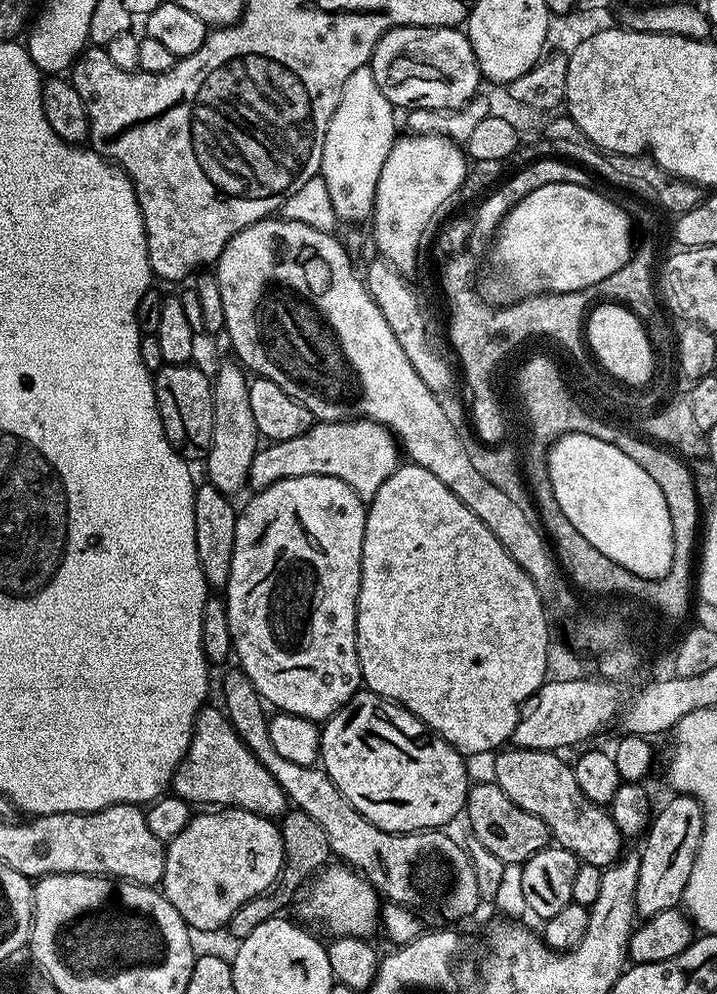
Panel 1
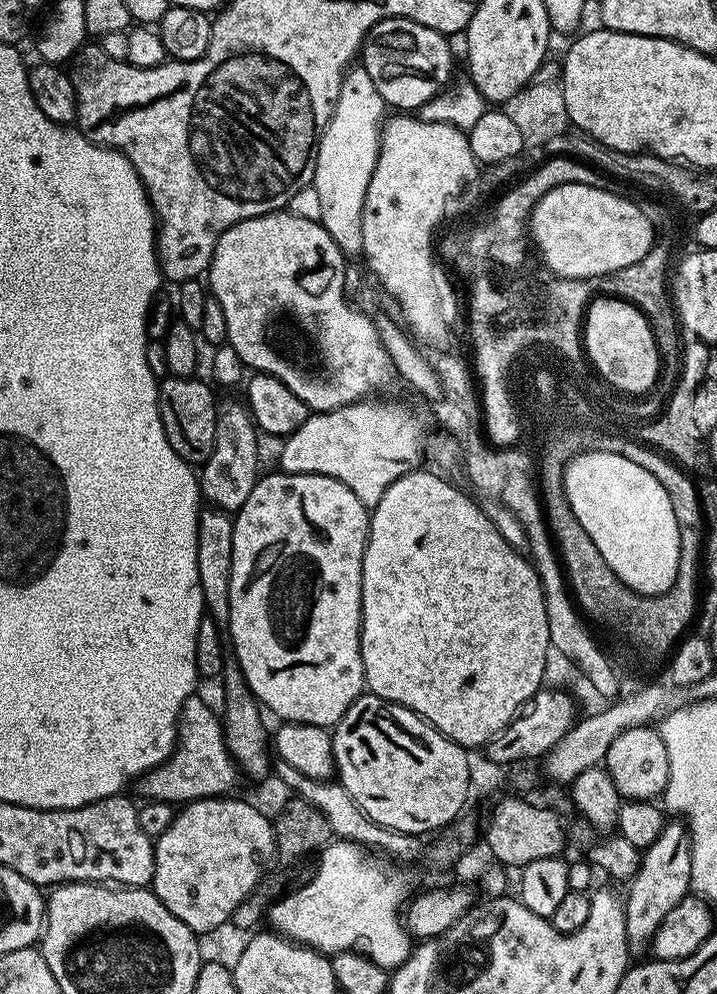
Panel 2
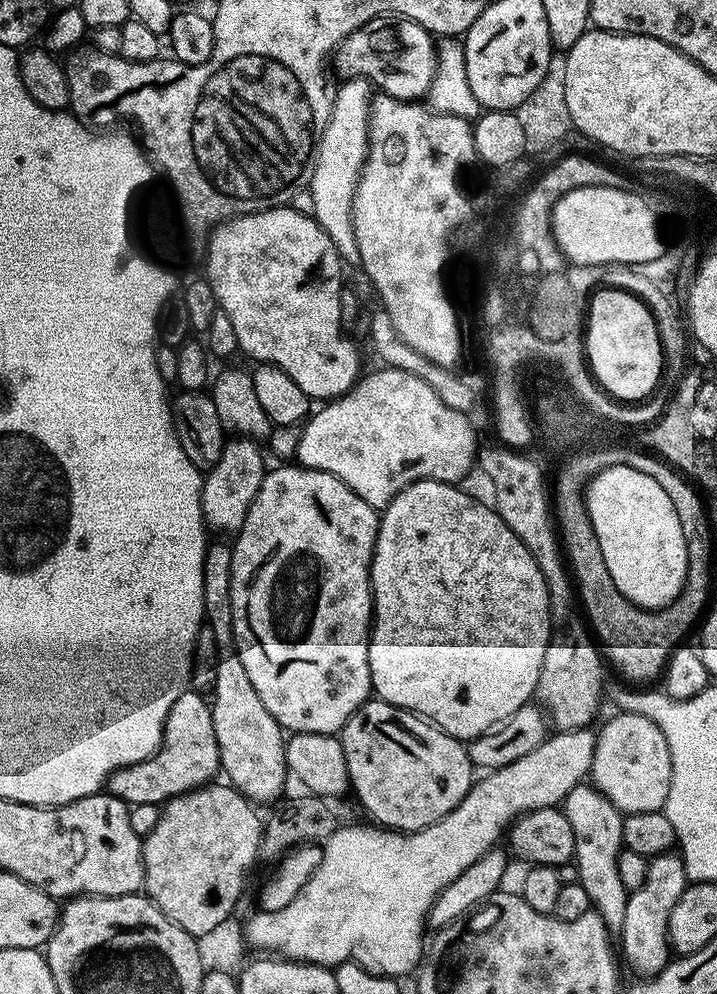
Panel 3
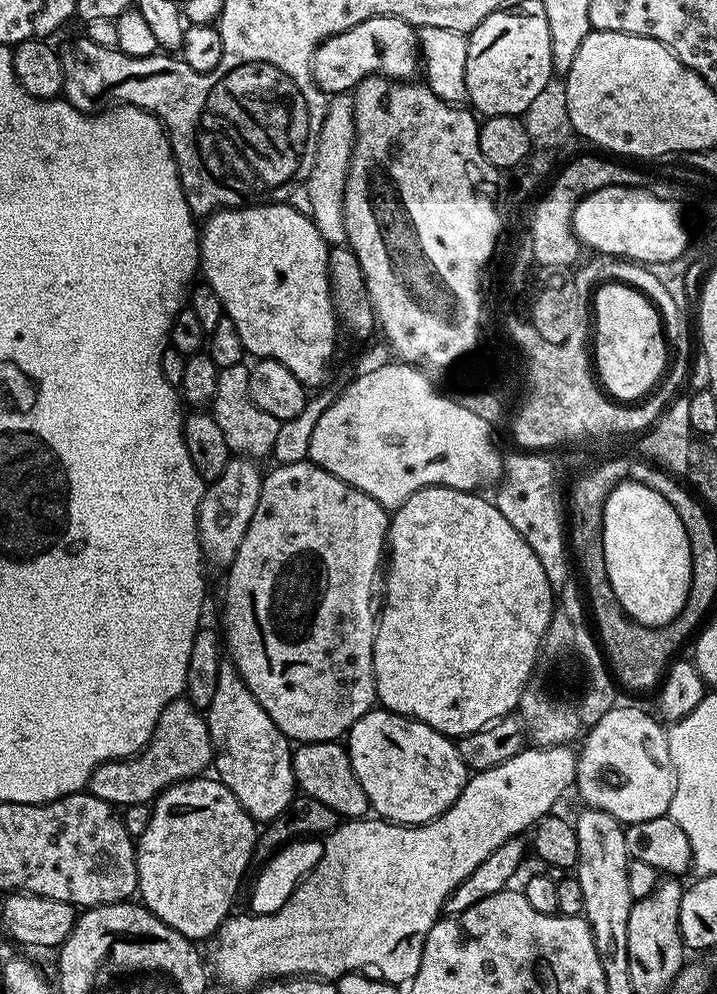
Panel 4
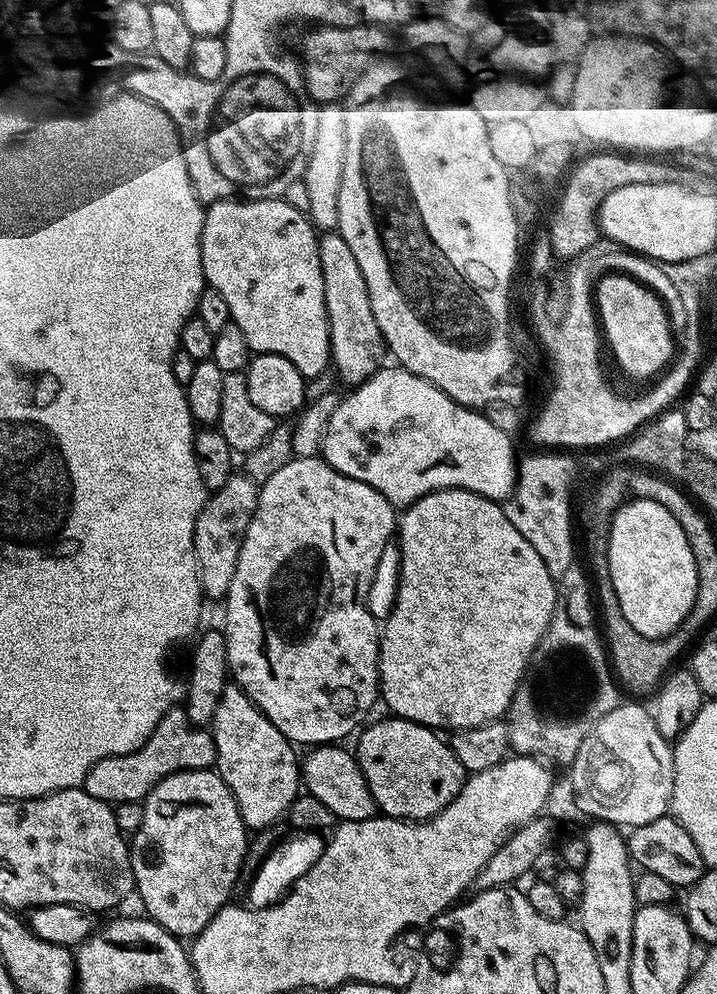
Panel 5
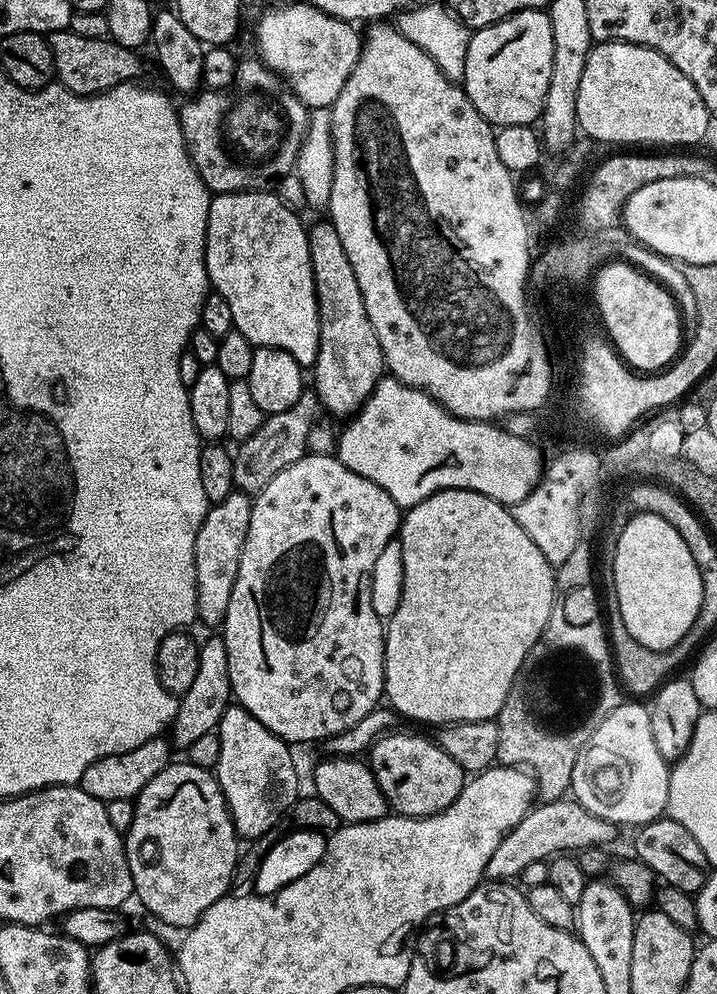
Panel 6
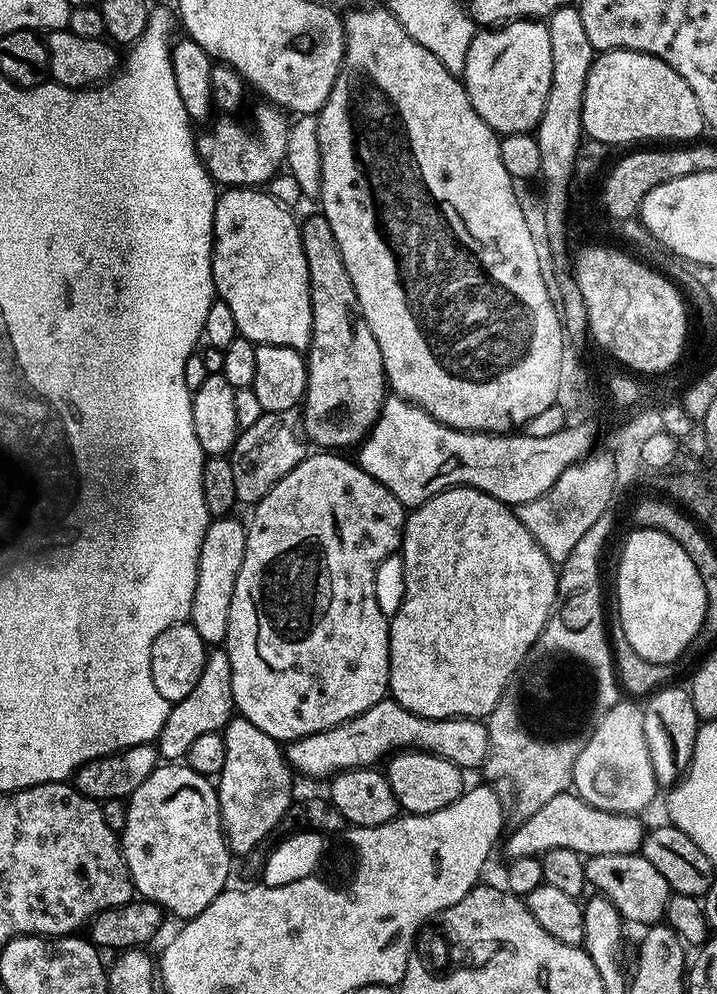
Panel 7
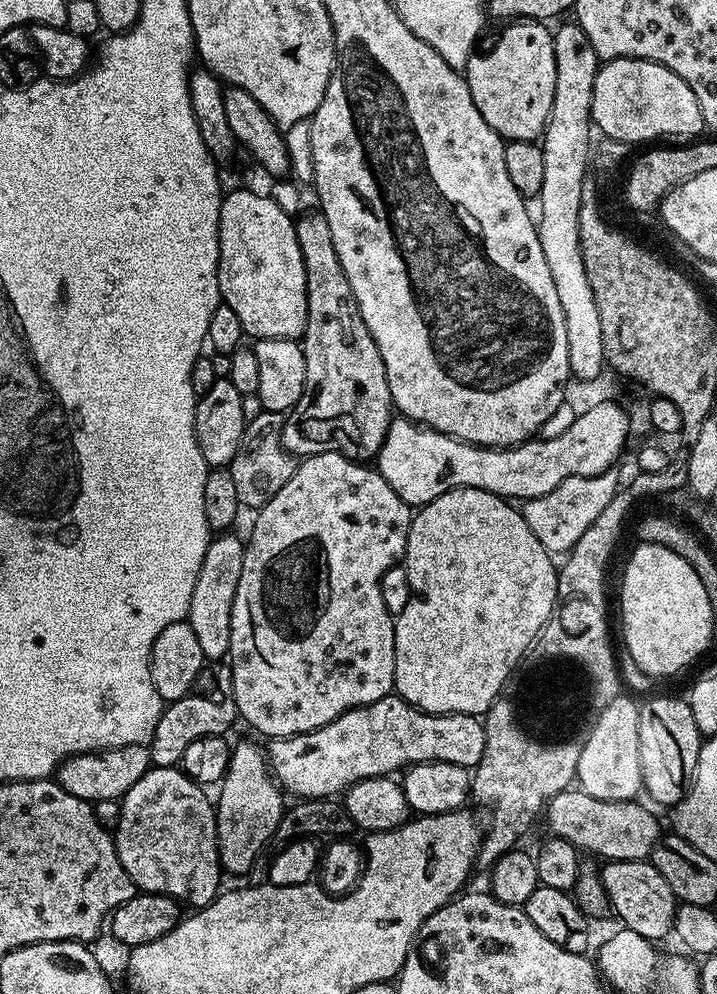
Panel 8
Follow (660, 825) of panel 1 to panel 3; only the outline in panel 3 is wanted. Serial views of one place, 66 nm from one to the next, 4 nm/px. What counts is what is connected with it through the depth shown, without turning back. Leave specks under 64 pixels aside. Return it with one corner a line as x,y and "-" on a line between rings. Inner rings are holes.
669,850
648,860
646,882
642,882
638,890
629,892
626,902
626,918
622,918
622,926
618,933
618,948
622,953
623,963
625,960
637,972
635,974
637,977
657,976
668,964
670,910
674,910
674,905
677,904
678,898
682,898
689,883
684,869
683,856
-
622,951
624,951
624,956

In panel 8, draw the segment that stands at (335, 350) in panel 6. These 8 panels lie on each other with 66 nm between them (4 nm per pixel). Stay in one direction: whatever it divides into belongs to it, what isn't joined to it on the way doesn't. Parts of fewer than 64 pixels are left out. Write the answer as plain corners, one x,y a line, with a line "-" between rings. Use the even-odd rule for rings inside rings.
319,210
301,211
295,217
298,234
298,250
302,250
302,262
306,270
306,326
302,337
302,347
306,358
306,382
302,398
287,413
281,442
284,450
296,458
316,456
320,452
337,452
348,460
357,462
375,461
388,428
394,419
392,395
386,382
386,366
378,346
362,322
358,302
346,282
346,270
338,262
338,250
334,250
334,238
330,235
330,222
326,222
324,213

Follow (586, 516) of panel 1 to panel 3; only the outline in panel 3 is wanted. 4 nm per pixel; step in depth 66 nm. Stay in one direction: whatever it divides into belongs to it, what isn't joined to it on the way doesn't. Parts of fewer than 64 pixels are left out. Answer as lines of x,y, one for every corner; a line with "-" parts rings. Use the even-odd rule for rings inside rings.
626,465
602,469
587,481
588,517
598,538
603,571
610,574
616,589
632,604
655,610
672,604
684,588
688,555
682,522
667,502
632,504
635,500
660,500
664,491
650,474

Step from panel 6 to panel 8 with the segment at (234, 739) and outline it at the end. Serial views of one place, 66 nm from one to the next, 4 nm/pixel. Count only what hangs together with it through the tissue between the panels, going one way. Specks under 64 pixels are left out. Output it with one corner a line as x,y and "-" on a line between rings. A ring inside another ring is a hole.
244,740
231,749
229,756
230,766
219,785
220,796
216,798
216,840
221,869
227,875
242,874
253,866
264,844
275,837
278,822
286,811
283,791
271,774
261,745

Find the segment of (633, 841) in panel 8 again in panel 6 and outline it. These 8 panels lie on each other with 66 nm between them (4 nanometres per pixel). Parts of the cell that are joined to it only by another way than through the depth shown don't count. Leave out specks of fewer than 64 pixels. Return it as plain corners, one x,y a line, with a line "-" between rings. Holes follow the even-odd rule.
561,798
540,802
525,814
522,822
514,826
514,830
506,834
506,838
502,838
502,842
498,842
498,850
494,850
490,862
486,862
484,874
489,881
508,882
519,877
520,872
526,870
526,866
530,866
530,862
571,853
571,848
583,850
608,846
615,838
616,832
617,825
598,818
598,814
590,814
590,810
576,803
575,799

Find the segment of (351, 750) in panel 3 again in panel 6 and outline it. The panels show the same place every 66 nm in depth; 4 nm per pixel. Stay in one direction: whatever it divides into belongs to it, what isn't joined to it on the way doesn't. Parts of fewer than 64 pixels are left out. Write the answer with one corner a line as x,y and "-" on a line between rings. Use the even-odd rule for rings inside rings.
393,730
372,743
366,753
366,763
371,768
382,794
388,799
388,807
393,813
401,816
432,816
435,812
446,810
460,797
460,791
466,783
464,769
442,750
435,739
427,740
424,736
415,736
412,732

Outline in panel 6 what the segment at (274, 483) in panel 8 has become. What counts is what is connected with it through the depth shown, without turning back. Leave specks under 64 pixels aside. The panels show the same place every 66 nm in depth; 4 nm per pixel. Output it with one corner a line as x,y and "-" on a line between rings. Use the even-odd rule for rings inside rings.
305,387
298,400
290,409
269,413
261,426
247,439
241,441
233,455
232,482
237,491
254,496
261,492
274,478
275,474
286,466
292,465
307,453
307,437
311,425
321,411
320,399
313,387

